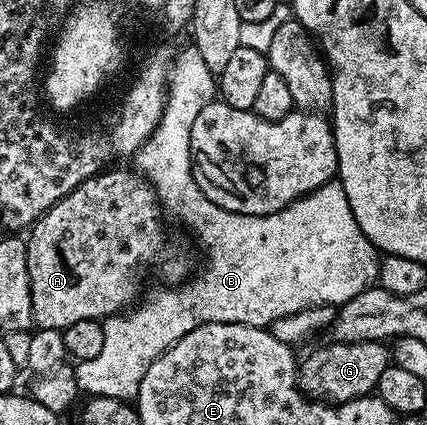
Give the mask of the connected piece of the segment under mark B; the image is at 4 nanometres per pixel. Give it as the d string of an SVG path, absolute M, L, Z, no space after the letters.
M186 44L178 54L174 53L171 58L171 65L169 68L169 89L165 91L163 116L159 120L155 132L151 132L151 136L137 149L135 155L135 161L137 161L137 166L135 165L136 173L140 174L141 177L152 186L154 192L157 193L157 201L161 203L162 211L164 211L170 219L173 217L175 221L182 222L182 224L197 237L198 244L205 249L205 271L203 271L198 278L193 278L190 282L185 282L182 286L175 287L174 290L153 290L149 295L146 293L144 295L144 298L146 297L145 303L143 303L143 298L143 301L136 308L130 309L128 312L113 314L109 318L104 319L103 348L100 349L99 356L96 356L94 359L78 361L75 366L77 384L82 395L113 397L124 400L136 399L137 393L139 392L139 384L143 380L147 368L151 368L151 364L155 359L160 358L163 352L167 352L179 340L183 340L183 336L187 336L187 332L195 332L195 328L199 328L203 324L222 322L223 324L247 324L248 326L263 326L267 328L273 321L278 320L279 317L291 316L292 313L301 312L312 306L333 306L340 308L347 300L359 296L359 292L368 290L370 286L378 281L378 274L381 266L379 252L371 244L371 240L367 240L367 236L363 236L359 224L355 224L355 215L351 212L351 204L347 204L347 192L343 192L340 181L334 180L331 182L324 182L318 190L313 190L309 194L304 194L302 198L297 198L290 206L285 206L282 210L275 212L274 214L236 214L230 210L224 210L222 206L216 206L211 200L207 200L207 196L203 196L203 192L199 188L199 184L193 175L191 128L195 125L195 120L198 118L199 112L203 112L203 108L207 108L207 104L211 104L215 101L215 95L217 93L217 78L211 76L206 61L200 58L197 47L192 44Z

